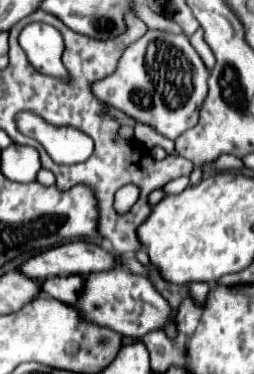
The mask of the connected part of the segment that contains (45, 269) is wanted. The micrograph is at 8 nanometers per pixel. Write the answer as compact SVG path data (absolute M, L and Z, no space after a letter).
M78 240L30 256L18 268L18 272L38 282L50 276L70 276L70 274L86 276L90 272L98 272L102 268L114 268L114 266L118 266L114 254L102 250L96 244Z

